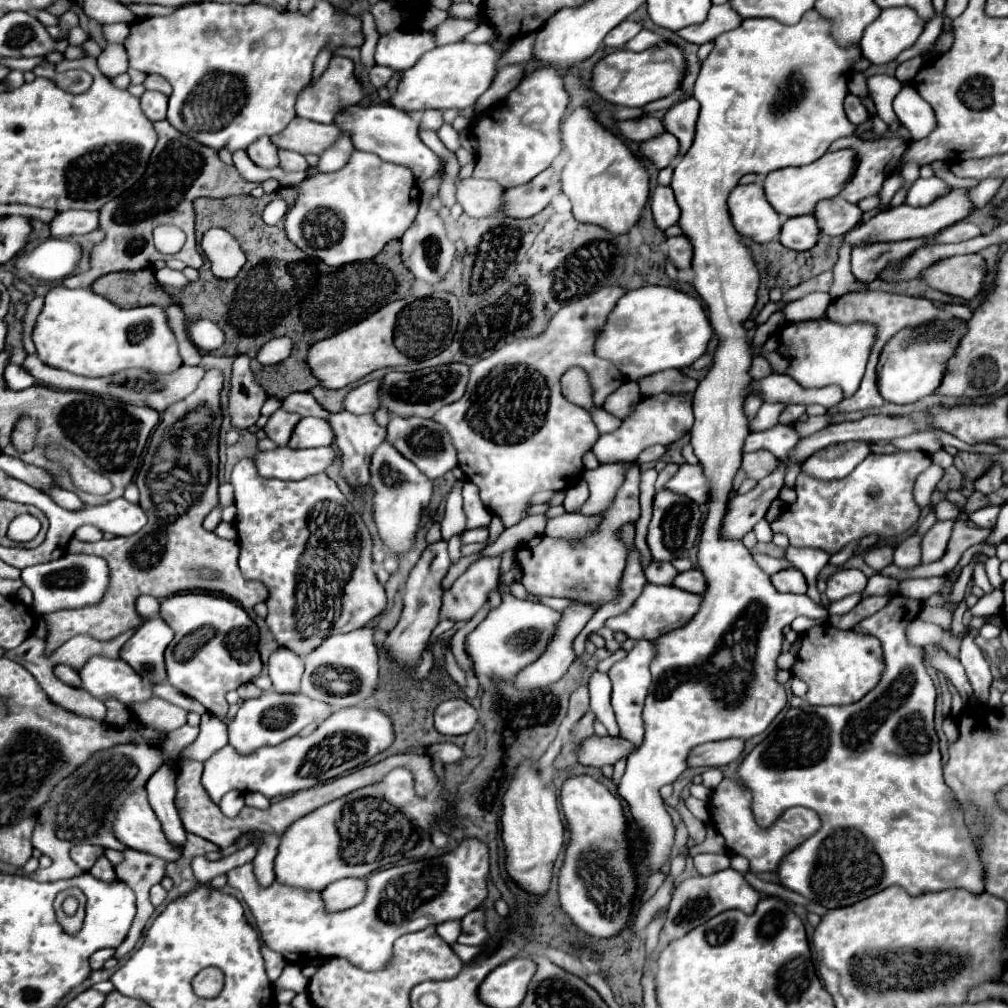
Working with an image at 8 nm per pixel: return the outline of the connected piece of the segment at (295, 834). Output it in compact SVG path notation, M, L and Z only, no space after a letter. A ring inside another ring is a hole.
M397 767L377 785L361 787L301 817L281 835L275 859L277 881L323 891L337 879L365 877L399 861L423 859L431 849L431 823L447 815L451 799L445 789L435 797L419 797L413 781L409 769Z

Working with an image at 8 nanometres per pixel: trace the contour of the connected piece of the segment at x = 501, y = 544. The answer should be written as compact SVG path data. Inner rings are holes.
M531 515L525 521L505 529L501 533L501 537L491 545L491 555L499 555L507 549L515 549L521 543L525 543L537 535L543 535L543 529L545 529L545 515Z

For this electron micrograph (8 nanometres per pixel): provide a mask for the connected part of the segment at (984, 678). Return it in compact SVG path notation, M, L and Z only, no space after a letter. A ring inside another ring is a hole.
M973 629L962 639L958 659L963 663L971 686L977 701L981 705L987 705L987 697L989 697L989 685L993 681L993 673L991 673L991 665L987 663L985 655L975 644L974 639L978 635L978 629Z

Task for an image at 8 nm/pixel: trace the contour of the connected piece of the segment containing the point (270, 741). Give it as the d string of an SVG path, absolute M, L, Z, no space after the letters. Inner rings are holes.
M267 691L257 699L247 699L241 703L237 715L231 719L229 727L229 745L237 749L237 753L247 755L265 745L277 745L293 735L297 735L305 725L319 721L323 713L331 711L329 705L321 701L313 701L301 693L297 695L281 695L275 691Z

